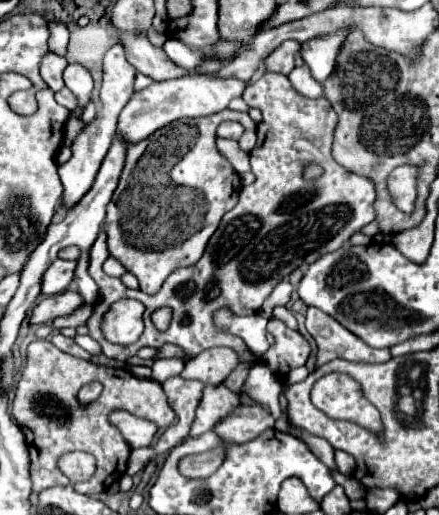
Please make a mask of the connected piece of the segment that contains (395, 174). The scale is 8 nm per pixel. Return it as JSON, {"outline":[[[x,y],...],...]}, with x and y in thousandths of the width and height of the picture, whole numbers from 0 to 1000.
{"outline":[[[936,322],[900,326],[882,350],[886,350],[882,369],[891,377],[895,396],[913,412],[936,412],[941,392],[945,392],[945,326],[936,326]]]}

